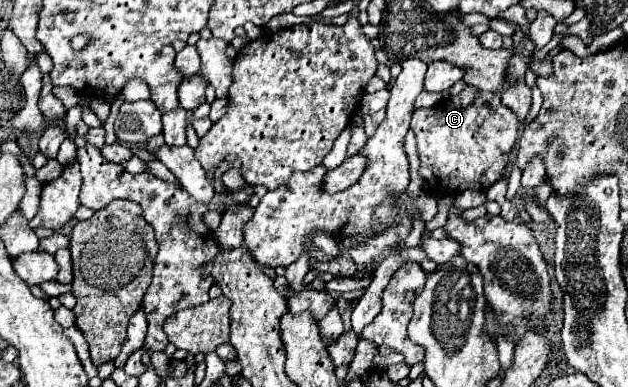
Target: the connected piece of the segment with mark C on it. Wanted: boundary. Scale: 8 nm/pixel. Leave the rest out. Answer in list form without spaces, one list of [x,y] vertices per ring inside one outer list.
[[[466,86],[460,94],[452,98],[444,98],[438,106],[428,110],[414,110],[410,128],[416,134],[418,154],[420,154],[420,176],[424,180],[438,180],[440,184],[446,182],[450,194],[462,190],[488,190],[510,164],[510,154],[516,150],[518,140],[518,120],[516,116],[500,102],[500,92],[484,92],[474,86]]]

